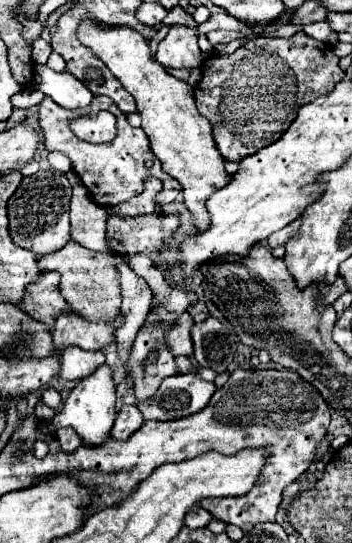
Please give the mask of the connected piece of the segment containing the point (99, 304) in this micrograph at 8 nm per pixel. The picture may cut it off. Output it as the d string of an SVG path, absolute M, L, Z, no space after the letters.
M69 242L65 248L39 258L41 270L55 270L61 274L61 294L73 306L73 310L89 322L113 322L121 312L121 288L115 258L109 252L93 252L77 242Z

